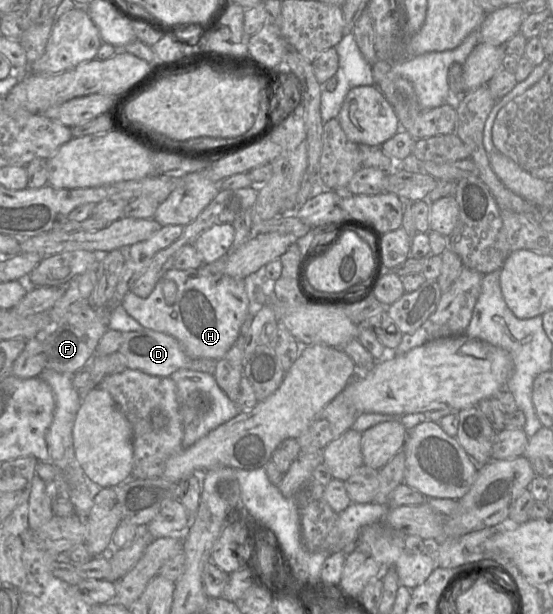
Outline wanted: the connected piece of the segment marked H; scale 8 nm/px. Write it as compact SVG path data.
M226 256L197 269L169 269L147 298L129 291L121 305L144 328L176 338L192 358L219 360L237 341L241 327L251 315L251 302L243 279L224 274Z

